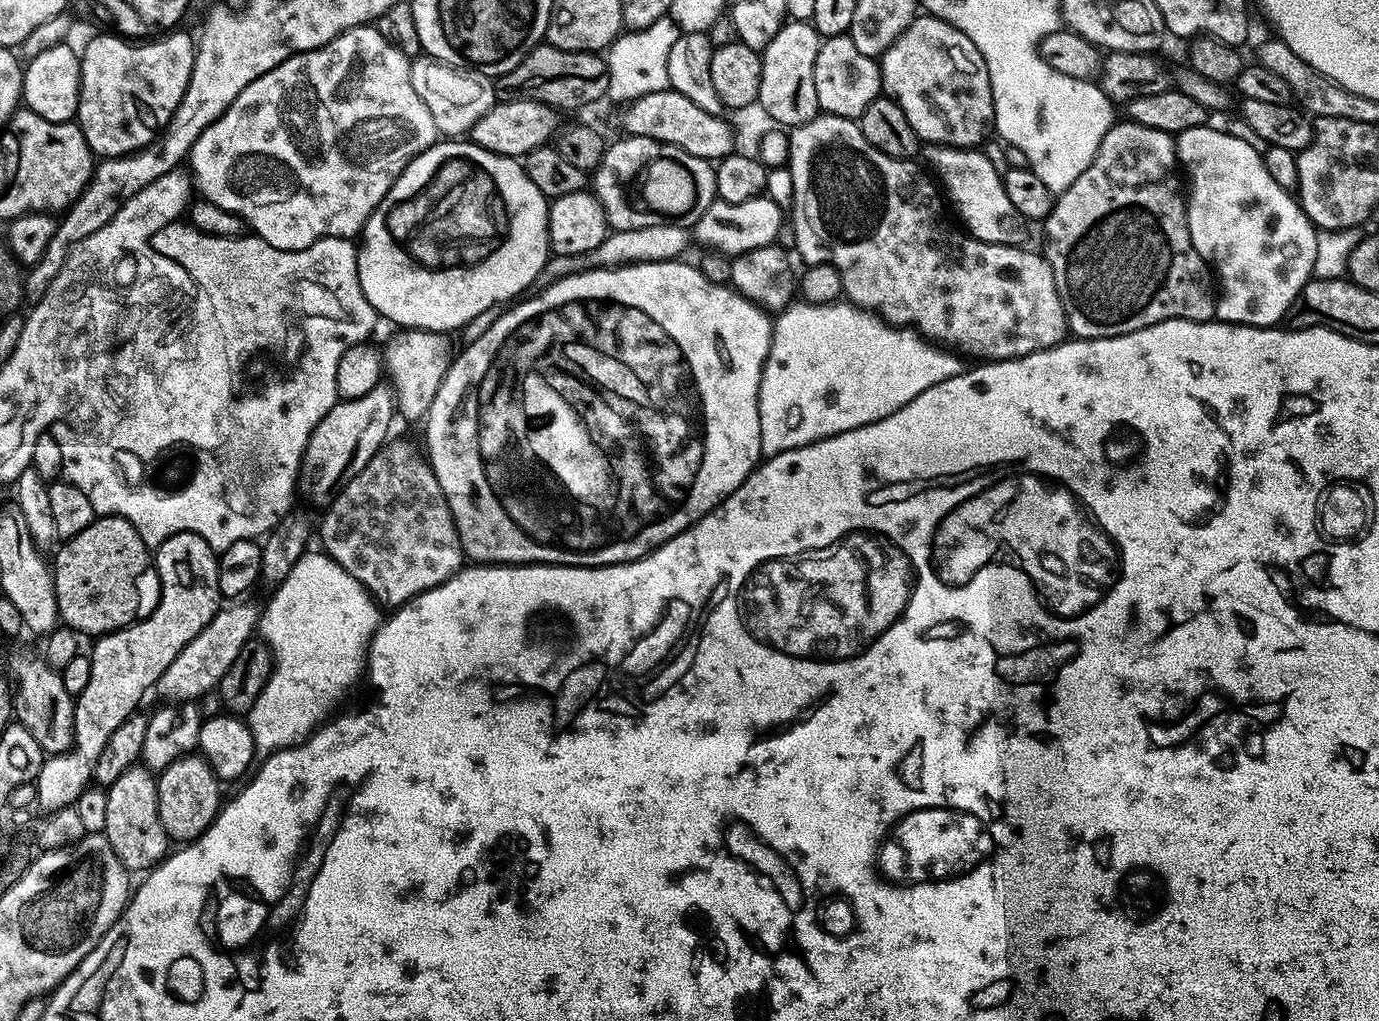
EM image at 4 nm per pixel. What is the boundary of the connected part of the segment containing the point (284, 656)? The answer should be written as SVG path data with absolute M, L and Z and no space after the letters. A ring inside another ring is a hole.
M305 551L304 555L298 558L298 562L294 562L294 570L290 570L290 574L286 574L286 578L273 591L276 593L273 594L272 601L265 606L264 612L262 608L262 615L258 620L259 635L272 652L272 672L268 675L268 681L262 690L262 694L258 694L254 706L246 713L246 723L248 729L252 732L257 753L260 754L281 752L283 748L293 748L295 744L301 744L303 740L308 739L321 724L325 723L337 711L335 708L339 706L340 699L347 694L348 688L354 687L365 675L366 665L368 663L368 651L372 646L372 640L376 635L376 630L382 623L382 615L380 616L380 611L382 611L381 605L377 603L372 593L364 588L362 582L358 582L358 578L354 578L346 569L338 566L338 562L323 551L312 551Z

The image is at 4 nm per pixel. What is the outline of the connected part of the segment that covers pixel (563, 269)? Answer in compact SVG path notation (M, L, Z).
M677 224L639 227L638 230L614 230L608 234L601 245L588 250L586 254L551 255L539 272L537 285L539 287L551 287L551 284L556 280L572 276L575 273L592 271L598 268L616 268L624 267L628 264L643 264L677 259L684 254L682 252L685 250L688 240L690 244L689 231L683 225Z

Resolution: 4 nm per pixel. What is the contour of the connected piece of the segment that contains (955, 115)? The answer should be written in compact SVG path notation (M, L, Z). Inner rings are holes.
M917 15L910 27L879 57L878 63L883 95L902 106L906 122L914 126L914 134L925 145L975 149L985 143L996 119L990 74L982 54L978 54L978 46L974 46L962 30L936 16Z

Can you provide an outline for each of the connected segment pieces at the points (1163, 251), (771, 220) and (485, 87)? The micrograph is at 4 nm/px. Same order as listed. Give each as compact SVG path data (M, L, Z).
M1116 122L1102 138L1098 146L1098 154L1094 154L1094 162L1090 162L1090 166L1086 166L1086 170L1082 170L1082 174L1074 178L1074 182L1067 190L1055 197L1052 212L1048 215L1048 219L1043 221L1042 228L1048 235L1046 259L1054 274L1054 286L1058 290L1061 302L1064 303L1068 331L1073 337L1082 340L1101 340L1107 336L1125 336L1134 330L1142 330L1146 326L1154 326L1158 322L1167 320L1193 320L1203 324L1215 317L1218 296L1214 291L1214 276L1210 266L1198 254L1198 250L1194 250L1194 242L1190 238L1188 229L1188 209L1185 197L1182 195L1182 180L1177 168L1173 133L1154 130L1150 126L1131 122L1125 122L1125 124Z
M761 194L746 202L726 202L722 199L712 201L710 207L705 210L695 222L694 240L705 244L705 249L714 252L723 252L729 258L740 256L743 252L749 252L755 248L765 248L767 244L776 244L780 232L780 208L768 197Z
M427 54L415 57L411 61L411 66L410 82L414 82L418 98L426 102L426 110L430 110L430 118L434 118L434 126L441 137L460 138L471 133L473 126L498 103L493 77L482 74L476 68L455 68L452 64L443 64Z

